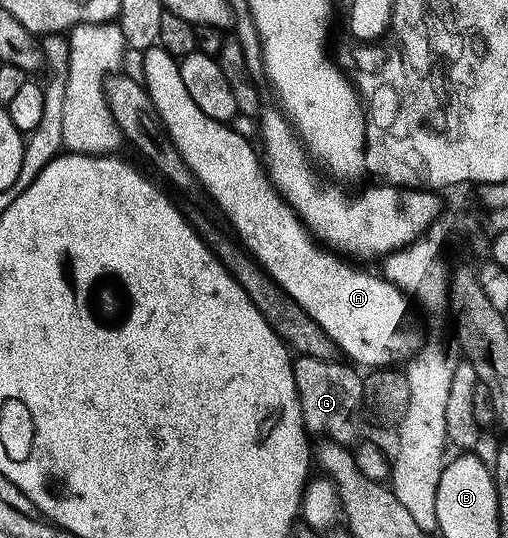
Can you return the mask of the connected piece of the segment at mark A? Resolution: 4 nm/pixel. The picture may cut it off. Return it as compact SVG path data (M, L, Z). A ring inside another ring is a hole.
M154 46L142 51L139 58L139 76L149 92L151 102L155 102L155 110L159 110L161 125L165 127L171 142L179 150L183 162L187 162L191 174L195 174L204 195L209 195L217 203L218 210L229 219L234 232L232 235L239 241L240 247L323 328L332 338L336 349L341 354L350 356L349 360L354 365L362 369L376 370L396 365L396 360L408 361L409 355L417 346L418 329L412 323L405 324L405 316L407 317L409 312L409 302L405 293L376 271L364 272L361 268L352 268L349 265L352 263L348 259L342 258L336 251L326 250L314 239L309 229L302 224L300 216L273 187L266 165L259 159L258 149L256 152L252 148L254 145L251 141L240 136L226 121L207 118L207 114L203 114L199 106L195 106L191 94L187 94L187 86L183 86L183 74L178 57L167 54L167 50L159 46Z

